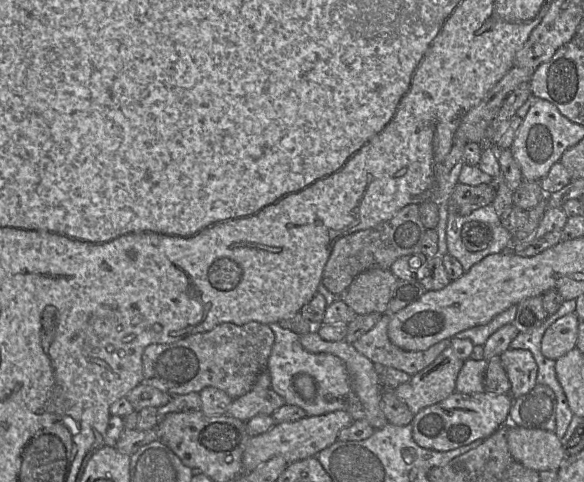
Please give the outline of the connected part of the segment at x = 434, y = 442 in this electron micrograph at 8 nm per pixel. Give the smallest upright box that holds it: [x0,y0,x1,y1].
[412,391,513,451]

